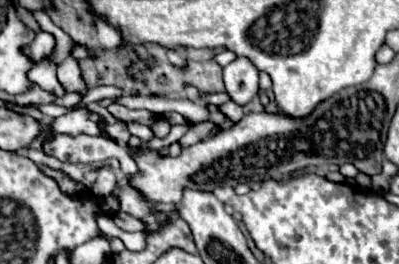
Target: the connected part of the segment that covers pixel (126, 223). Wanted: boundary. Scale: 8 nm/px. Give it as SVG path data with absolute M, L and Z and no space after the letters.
M118 213L114 217L114 223L122 229L122 231L143 231L145 230L145 225L142 222L142 219L138 217L132 217L132 215L124 215L124 213Z

